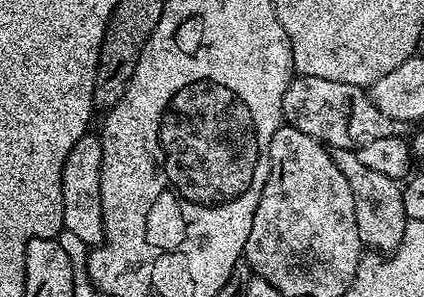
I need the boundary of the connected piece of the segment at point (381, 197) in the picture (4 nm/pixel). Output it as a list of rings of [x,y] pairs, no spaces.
[[[339,149],[334,152],[335,163],[345,173],[349,189],[353,189],[357,229],[364,248],[372,252],[392,253],[401,245],[408,223],[403,200],[403,187],[400,180],[385,177],[385,173],[373,173],[373,169],[361,165],[358,154],[351,149]]]

